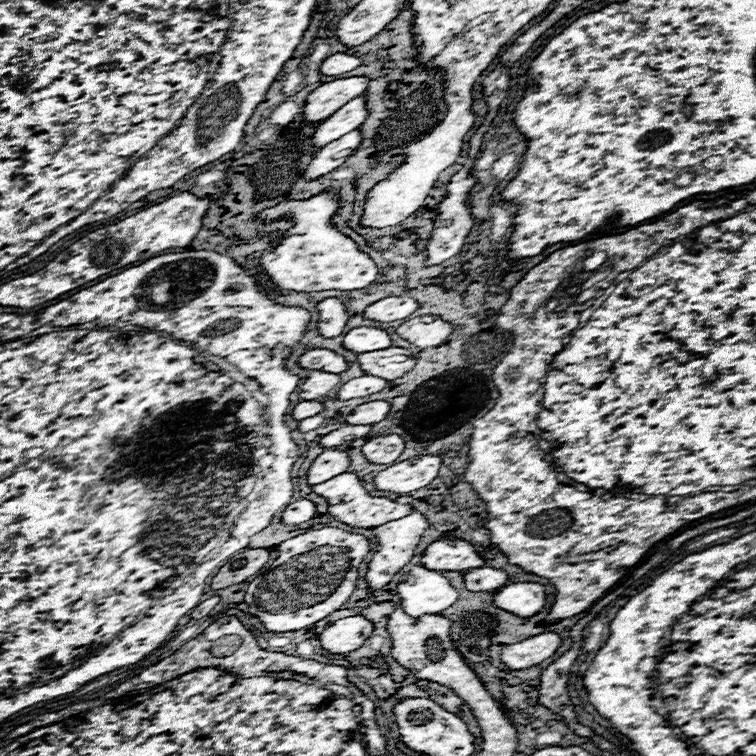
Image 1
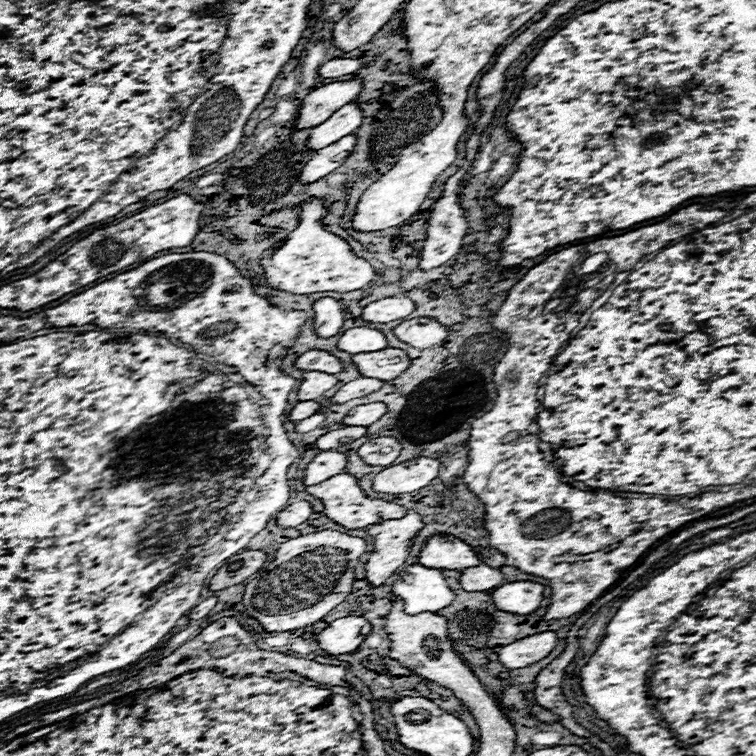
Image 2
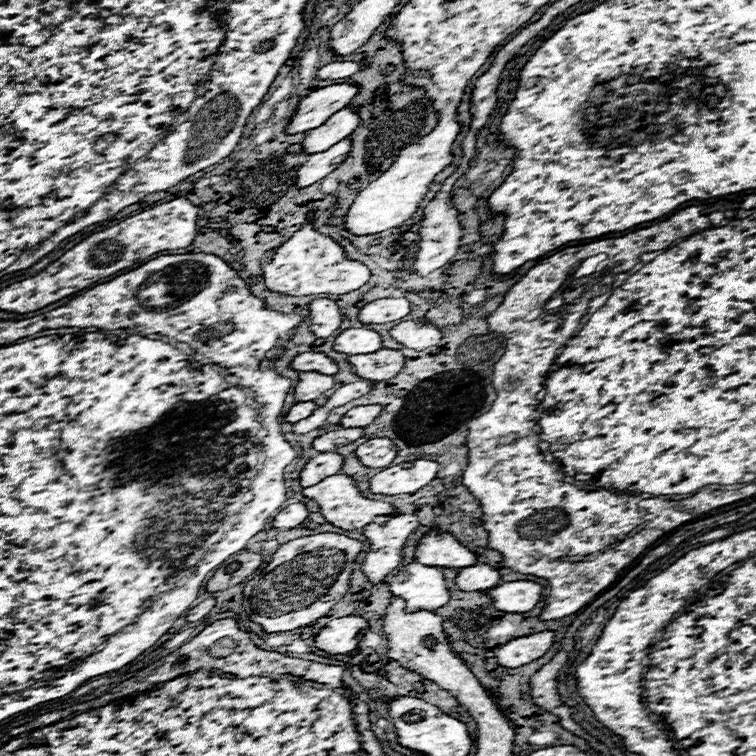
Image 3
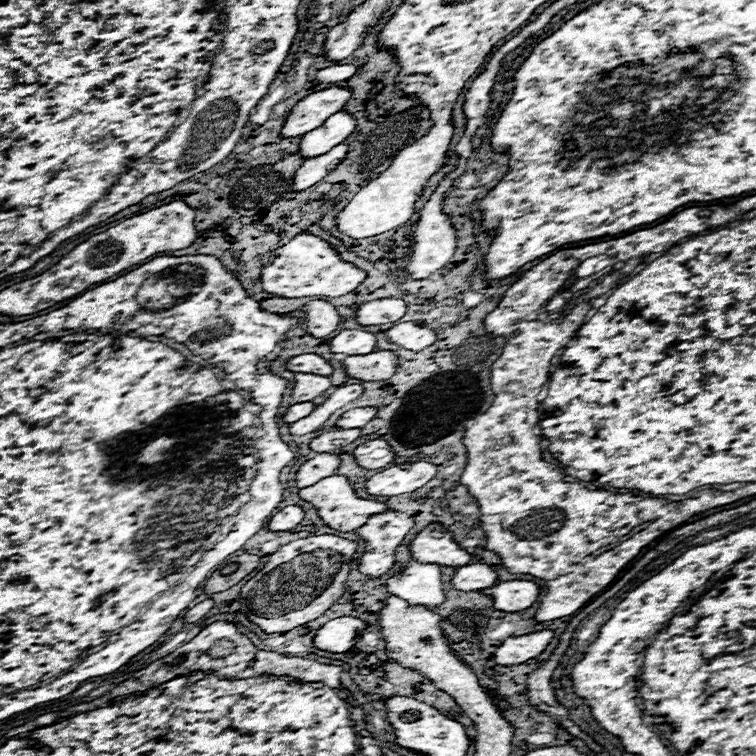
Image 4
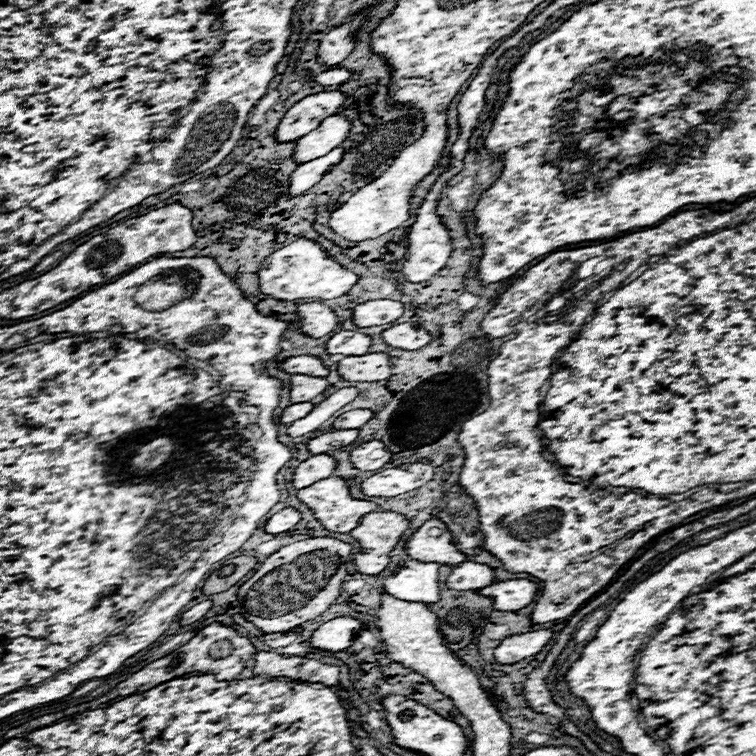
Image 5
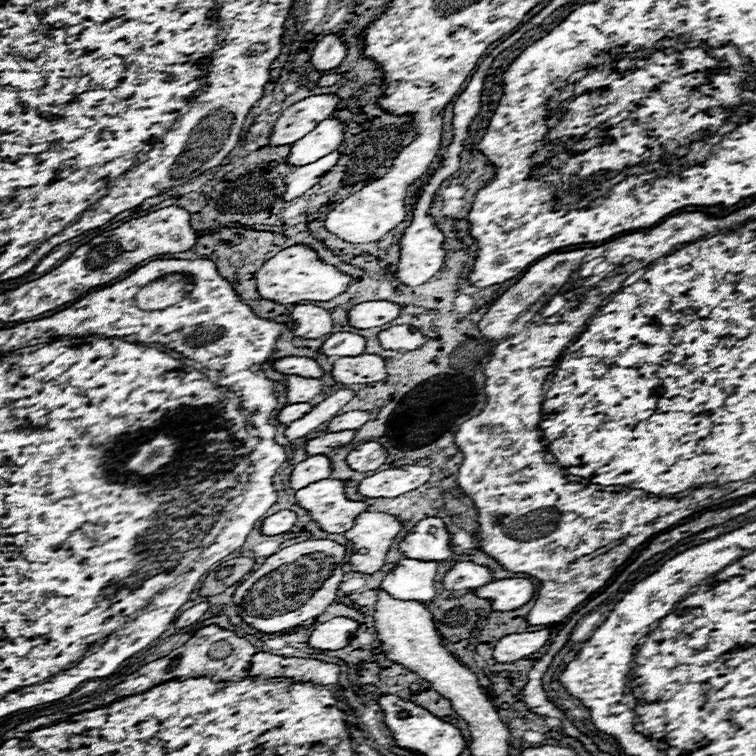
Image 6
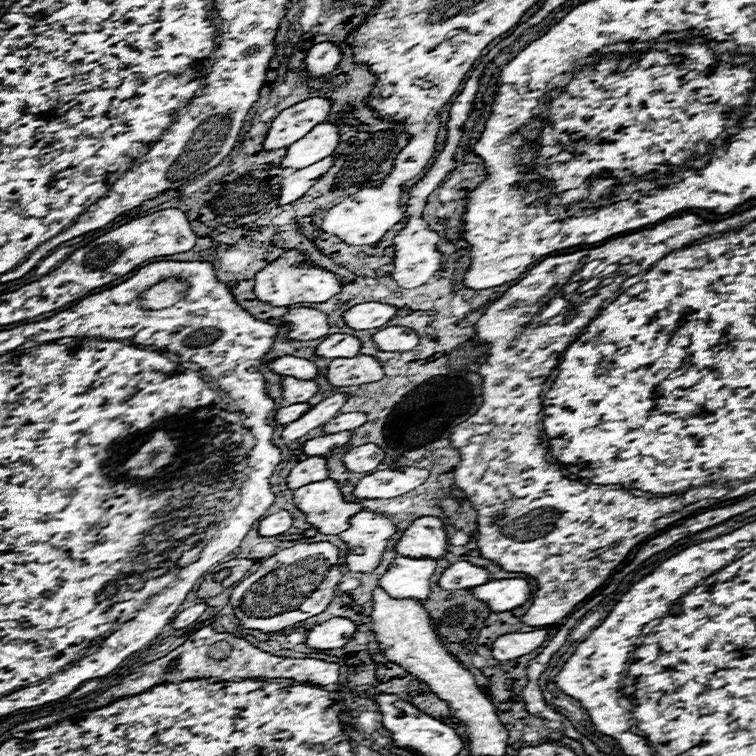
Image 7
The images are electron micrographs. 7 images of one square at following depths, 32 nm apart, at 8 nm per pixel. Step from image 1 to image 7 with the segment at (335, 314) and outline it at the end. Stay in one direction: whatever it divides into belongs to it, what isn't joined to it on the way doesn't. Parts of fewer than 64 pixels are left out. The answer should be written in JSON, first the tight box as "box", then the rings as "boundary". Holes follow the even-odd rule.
{"box":[284,306,330,340],"boundary":[[[300,306],[286,312],[284,324],[288,326],[288,336],[292,340],[316,340],[328,336],[330,330],[328,316],[310,306]]]}

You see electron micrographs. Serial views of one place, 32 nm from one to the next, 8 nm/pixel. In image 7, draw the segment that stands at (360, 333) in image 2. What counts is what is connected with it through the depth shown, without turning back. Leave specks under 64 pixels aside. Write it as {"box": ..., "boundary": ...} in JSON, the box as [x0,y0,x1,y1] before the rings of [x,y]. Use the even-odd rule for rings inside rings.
{"box":[316,334,362,358],"boundary":[[[332,334],[318,348],[316,354],[324,358],[340,358],[340,356],[356,356],[362,348],[360,338],[350,334]]]}

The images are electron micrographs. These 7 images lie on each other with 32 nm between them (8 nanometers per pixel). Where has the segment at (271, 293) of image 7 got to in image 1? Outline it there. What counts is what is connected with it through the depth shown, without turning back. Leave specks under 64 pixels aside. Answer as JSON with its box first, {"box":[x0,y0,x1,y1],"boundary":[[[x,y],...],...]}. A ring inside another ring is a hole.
{"box":[256,190,380,292],"boundary":[[[328,190],[328,192],[320,192],[318,196],[312,196],[308,200],[292,200],[286,206],[276,206],[276,208],[266,208],[262,212],[256,214],[258,220],[278,220],[282,216],[288,216],[292,220],[292,228],[284,232],[282,238],[274,238],[270,244],[274,248],[266,248],[262,252],[260,258],[260,266],[266,270],[266,274],[272,278],[272,282],[276,286],[280,286],[282,290],[294,290],[294,292],[322,292],[322,290],[358,290],[358,288],[366,288],[368,284],[372,284],[378,274],[380,268],[374,264],[374,260],[370,258],[370,254],[362,252],[360,246],[346,234],[338,232],[332,224],[332,216],[336,214],[336,210],[340,208],[340,198],[336,190]]]}

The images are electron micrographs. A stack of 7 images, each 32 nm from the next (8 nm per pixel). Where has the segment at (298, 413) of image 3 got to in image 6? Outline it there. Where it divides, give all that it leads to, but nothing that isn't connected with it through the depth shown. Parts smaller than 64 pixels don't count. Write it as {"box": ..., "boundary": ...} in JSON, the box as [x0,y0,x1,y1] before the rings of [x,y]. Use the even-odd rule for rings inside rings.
{"box":[276,402,312,424],"boundary":[[[308,402],[290,404],[290,406],[282,408],[282,412],[280,412],[276,418],[278,418],[278,422],[280,422],[280,424],[290,424],[290,422],[294,422],[294,420],[298,420],[298,418],[306,416],[310,410],[312,410],[312,404],[308,404]]]}

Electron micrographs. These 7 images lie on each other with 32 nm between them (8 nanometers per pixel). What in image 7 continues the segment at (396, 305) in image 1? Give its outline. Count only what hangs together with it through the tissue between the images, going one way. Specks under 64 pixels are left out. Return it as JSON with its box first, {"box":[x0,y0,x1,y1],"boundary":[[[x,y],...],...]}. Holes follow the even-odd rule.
{"box":[344,302,398,330],"boundary":[[[364,302],[346,310],[344,320],[354,330],[370,330],[384,326],[388,320],[396,316],[396,312],[398,312],[396,306],[384,302]]]}

